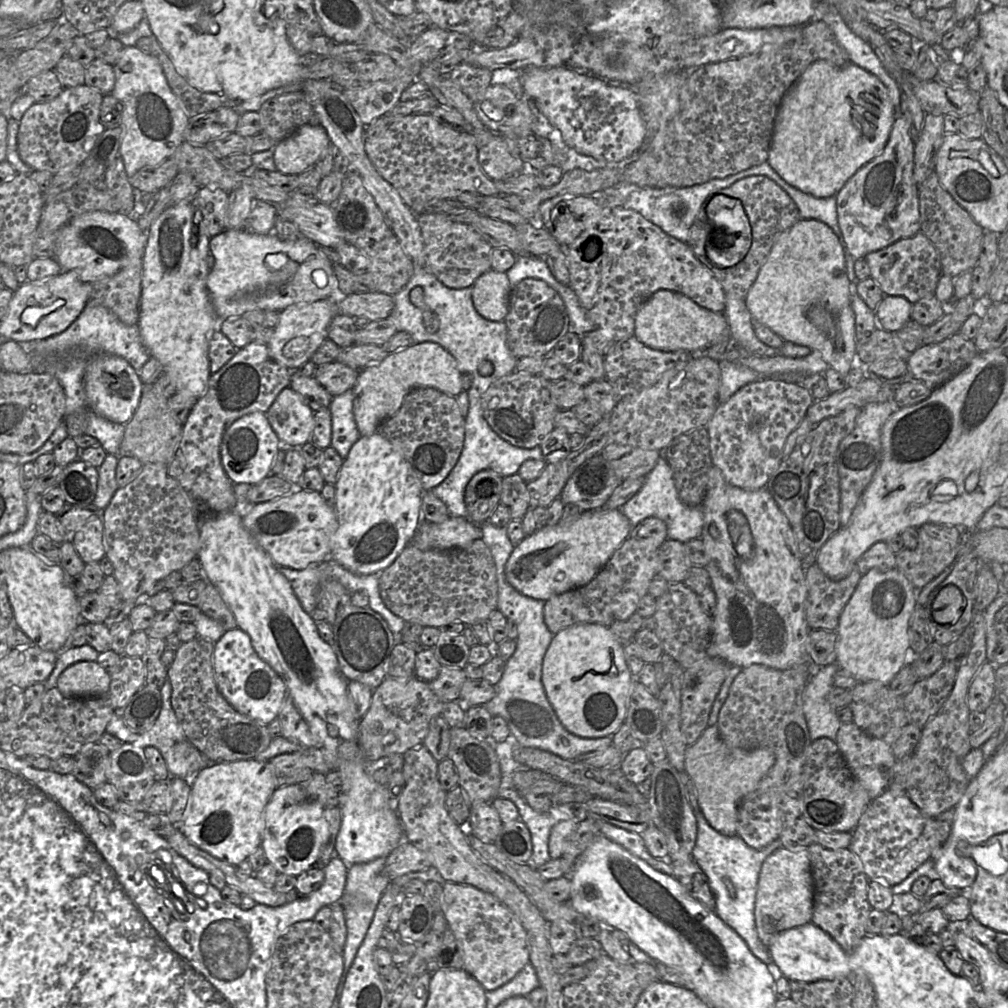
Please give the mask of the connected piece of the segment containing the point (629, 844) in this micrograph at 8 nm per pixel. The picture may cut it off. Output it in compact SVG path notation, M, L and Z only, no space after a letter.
M597 821L601 835L621 845L633 855L648 863L655 870L673 876L671 866L662 859L654 858L644 845L642 836L638 833L617 827L605 821Z

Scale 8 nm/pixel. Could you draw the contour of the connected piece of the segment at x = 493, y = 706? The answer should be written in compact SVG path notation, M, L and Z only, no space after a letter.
M489 521L480 525L483 541L488 546L496 567L498 585L497 609L517 625L516 650L506 662L500 681L495 685L495 696L484 704L492 716L505 719L510 733L518 744L524 747L539 748L566 760L575 760L579 755L605 749L613 744L611 736L602 738L581 738L570 733L558 720L552 709L542 683L542 665L545 653L554 634L544 622L545 601L527 597L512 587L506 579L506 563L514 549L507 536L507 528L499 528Z

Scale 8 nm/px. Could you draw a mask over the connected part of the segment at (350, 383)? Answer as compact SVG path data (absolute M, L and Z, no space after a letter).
M338 361L316 367L314 379L332 396L338 396L354 388L359 371Z

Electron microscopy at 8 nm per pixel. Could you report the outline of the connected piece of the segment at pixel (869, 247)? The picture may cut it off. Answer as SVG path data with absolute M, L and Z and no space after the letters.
M902 114L897 116L883 150L836 194L840 232L855 260L920 231L919 191L913 175L914 143L907 120Z

